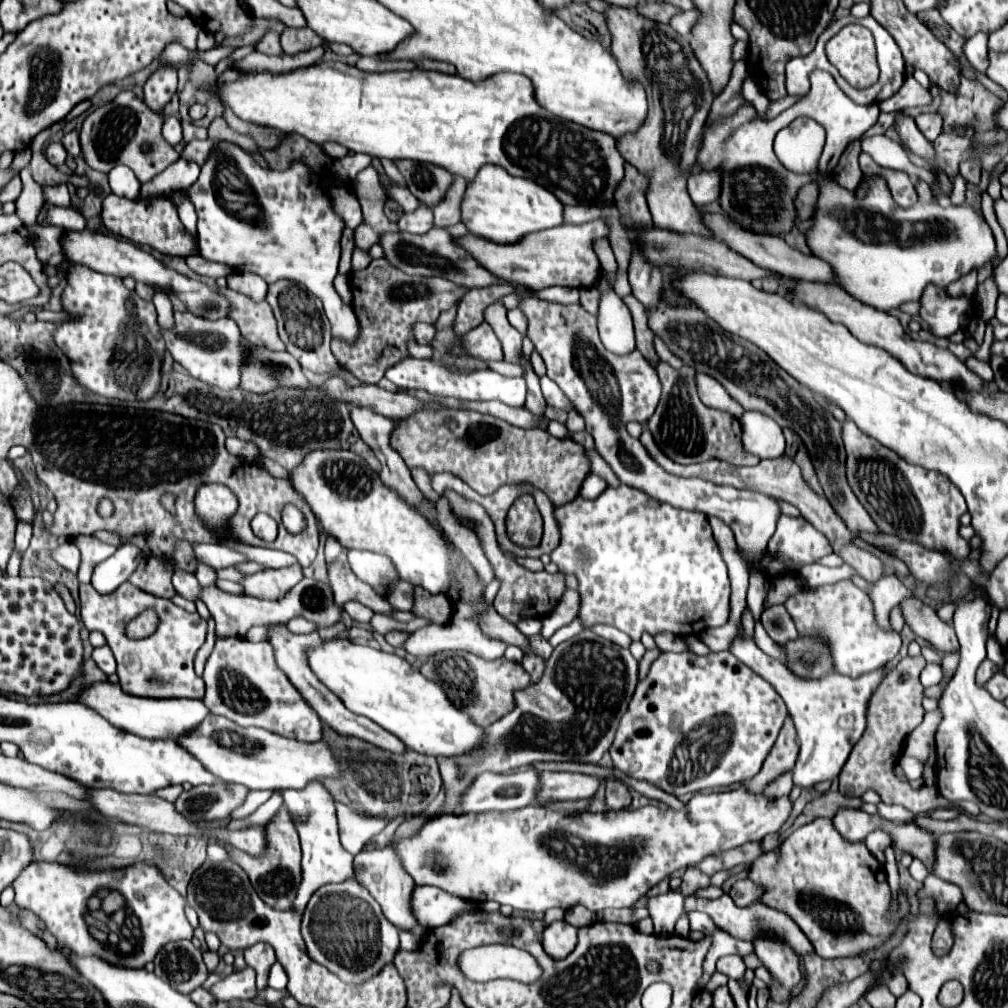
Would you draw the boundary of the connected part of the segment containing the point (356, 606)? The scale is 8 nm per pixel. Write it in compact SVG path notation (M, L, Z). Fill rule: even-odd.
M351 600L351 602L347 602L343 608L345 608L345 612L347 612L353 620L357 620L357 622L371 622L371 618L373 618L373 610L367 608L367 606L363 606L361 602Z

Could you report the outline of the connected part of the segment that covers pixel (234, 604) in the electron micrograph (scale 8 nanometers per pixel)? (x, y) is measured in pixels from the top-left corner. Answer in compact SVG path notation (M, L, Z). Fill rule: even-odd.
M175 570L173 586L175 586L177 594L181 594L183 598L187 598L187 600L201 598L205 602L205 606L209 608L209 612L217 624L217 636L219 638L227 638L227 636L241 636L243 638L251 626L287 624L289 620L293 620L297 616L313 622L317 628L331 628L331 626L341 622L341 614L343 614L343 608L337 606L333 600L335 596L333 596L329 582L317 582L313 578L303 578L295 588L291 588L291 592L287 592L279 600L259 600L255 596L235 596L235 594L227 594L227 592L219 590L217 586L201 588L197 584L197 578L185 570Z

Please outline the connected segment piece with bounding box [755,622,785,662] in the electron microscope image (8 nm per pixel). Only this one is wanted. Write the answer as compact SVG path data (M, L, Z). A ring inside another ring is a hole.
M761 622L755 624L755 644L757 644L765 654L769 654L771 658L775 658L775 660L779 660L779 662L785 660L785 650L783 650L777 642L773 642L773 640L769 638L769 634L763 630Z

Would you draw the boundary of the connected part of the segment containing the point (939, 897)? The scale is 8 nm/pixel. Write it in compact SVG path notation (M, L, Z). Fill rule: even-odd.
M927 876L923 880L923 894L935 900L935 906L939 910L941 916L945 916L947 912L951 912L951 908L955 908L957 904L963 902L963 892L959 886L955 884L947 884L943 880L939 880L937 876Z

